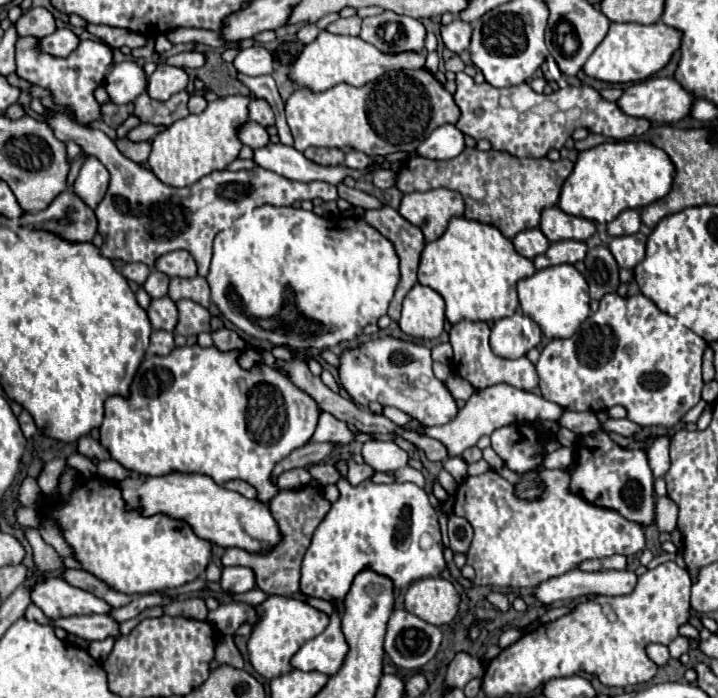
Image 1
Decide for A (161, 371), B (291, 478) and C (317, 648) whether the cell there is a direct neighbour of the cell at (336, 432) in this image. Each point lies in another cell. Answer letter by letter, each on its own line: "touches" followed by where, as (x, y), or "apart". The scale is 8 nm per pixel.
A: touches (315, 426)
B: apart
C: apart

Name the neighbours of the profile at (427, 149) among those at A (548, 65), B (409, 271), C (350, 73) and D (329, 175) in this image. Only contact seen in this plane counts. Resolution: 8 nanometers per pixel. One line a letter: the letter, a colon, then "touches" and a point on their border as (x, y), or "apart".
A: apart
B: apart
C: apart
D: apart

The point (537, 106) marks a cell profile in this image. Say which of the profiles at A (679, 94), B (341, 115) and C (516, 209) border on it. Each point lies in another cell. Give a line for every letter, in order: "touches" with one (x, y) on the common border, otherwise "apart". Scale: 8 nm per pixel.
A: touches (632, 116)
B: touches (457, 107)
C: touches (516, 155)

